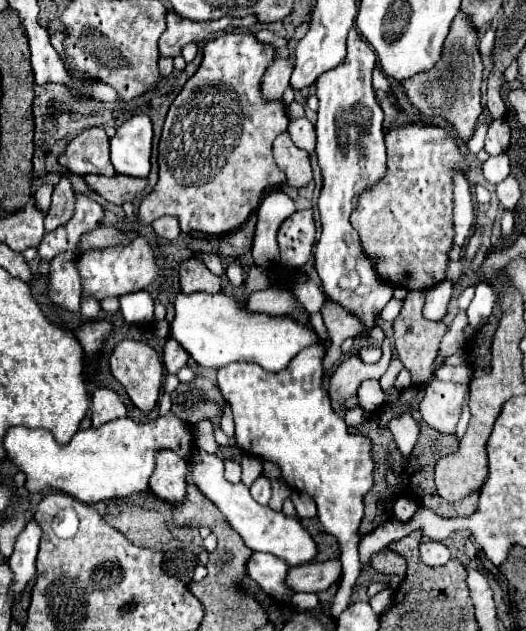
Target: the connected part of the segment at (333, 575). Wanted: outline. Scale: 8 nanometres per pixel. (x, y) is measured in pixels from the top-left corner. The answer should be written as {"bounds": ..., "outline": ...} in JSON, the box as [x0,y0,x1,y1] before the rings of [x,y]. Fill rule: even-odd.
{"bounds":[288,558,342,592],"outline":[[[338,558],[318,562],[318,564],[302,564],[294,566],[288,576],[290,588],[294,592],[322,592],[328,586],[336,584],[342,576],[342,564]]]}

